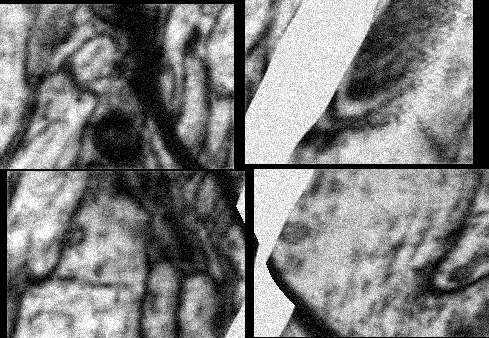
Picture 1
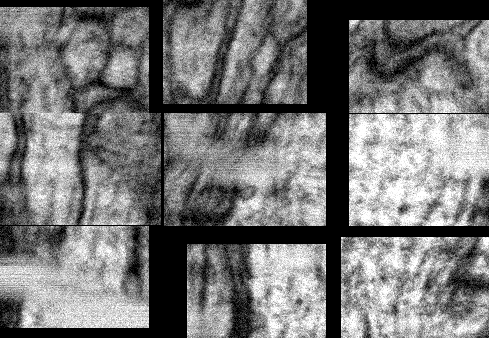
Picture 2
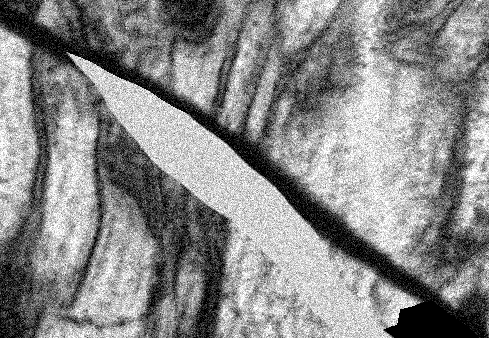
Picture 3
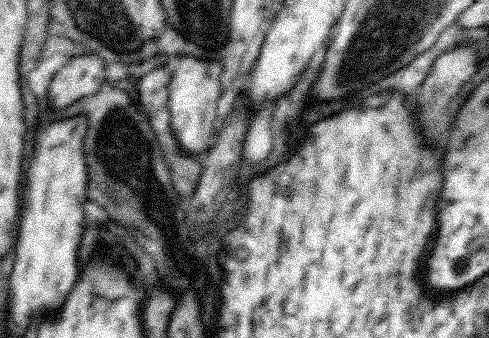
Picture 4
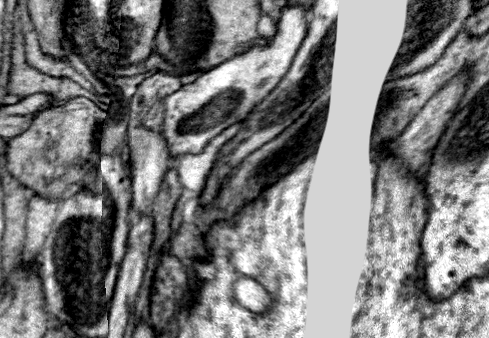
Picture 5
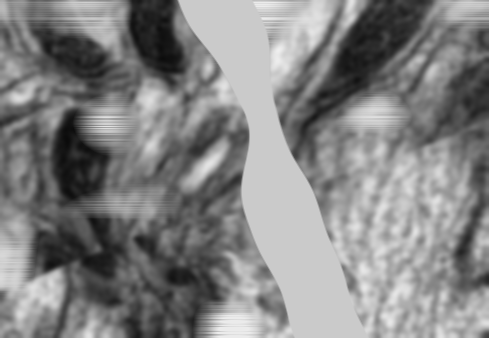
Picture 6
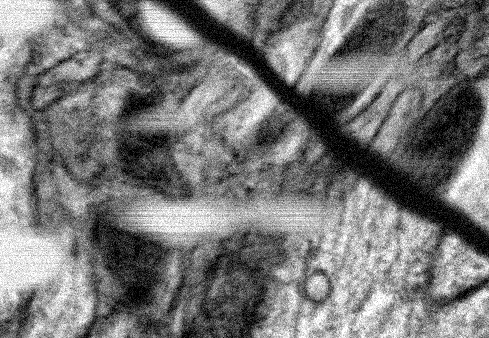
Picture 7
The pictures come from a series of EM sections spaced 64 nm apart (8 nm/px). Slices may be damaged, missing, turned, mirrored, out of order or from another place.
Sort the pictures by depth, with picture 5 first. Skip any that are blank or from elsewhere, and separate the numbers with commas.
5, 7, 6, 4, 1, 3, 2

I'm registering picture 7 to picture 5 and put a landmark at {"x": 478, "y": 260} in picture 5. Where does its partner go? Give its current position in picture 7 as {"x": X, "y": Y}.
{"x": 482, "y": 274}

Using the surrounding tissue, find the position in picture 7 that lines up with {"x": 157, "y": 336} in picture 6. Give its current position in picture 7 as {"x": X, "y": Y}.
{"x": 189, "y": 337}

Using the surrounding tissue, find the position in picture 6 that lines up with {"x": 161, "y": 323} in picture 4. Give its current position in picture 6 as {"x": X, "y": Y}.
{"x": 153, "y": 325}

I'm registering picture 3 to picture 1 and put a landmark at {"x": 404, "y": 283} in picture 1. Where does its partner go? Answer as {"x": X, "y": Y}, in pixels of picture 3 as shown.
{"x": 399, "y": 255}

